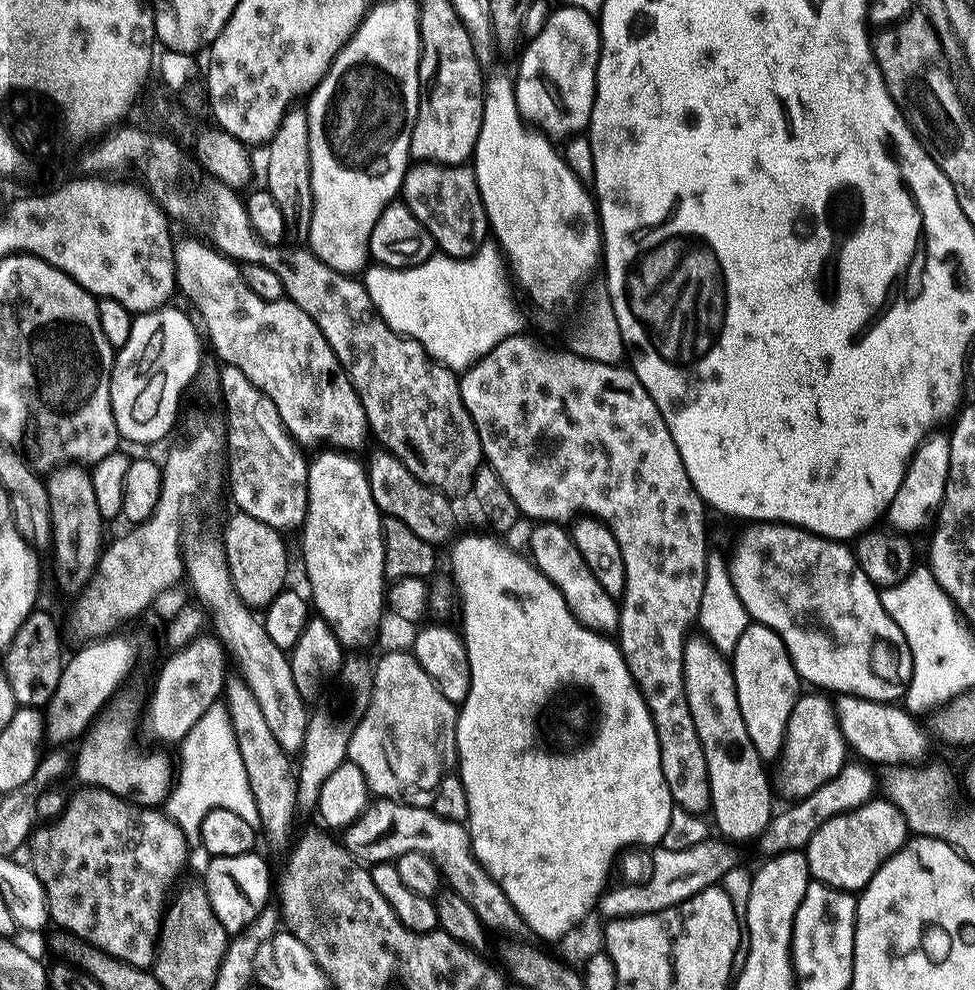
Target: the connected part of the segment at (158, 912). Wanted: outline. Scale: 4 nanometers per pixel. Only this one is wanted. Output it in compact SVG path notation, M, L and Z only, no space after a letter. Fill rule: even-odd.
M80 786L78 788L80 789L69 798L68 805L61 810L60 817L53 824L41 823L30 837L30 849L32 848L30 867L38 878L38 882L42 882L42 890L48 899L48 915L51 923L56 924L57 929L76 933L95 948L101 948L111 956L117 956L119 960L130 966L151 969L156 959L156 945L160 938L162 917L165 915L166 905L170 900L168 891L171 890L172 883L183 874L184 867L188 864L188 851L190 851L188 839L184 837L175 821L168 816L167 811L161 810L159 807L131 804L128 800L123 800L122 797L110 794L105 788L97 786Z

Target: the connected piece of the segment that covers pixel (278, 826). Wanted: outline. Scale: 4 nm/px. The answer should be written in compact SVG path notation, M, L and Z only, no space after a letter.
M229 679L225 683L222 698L228 706L234 726L234 738L238 738L238 750L242 754L242 766L246 766L250 790L256 799L260 815L259 827L262 832L264 828L268 836L284 836L291 830L292 819L298 813L293 757L282 750L278 738L274 738L274 733L262 714L262 706L258 706L258 698L254 698L250 686L246 686L244 680Z

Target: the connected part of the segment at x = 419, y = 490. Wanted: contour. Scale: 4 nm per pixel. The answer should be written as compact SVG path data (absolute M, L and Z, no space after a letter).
M380 450L377 453L372 461L367 461L366 471L370 494L374 494L374 502L380 507L381 513L398 518L398 522L406 522L406 526L410 526L410 530L414 530L418 538L430 542L433 546L444 543L447 545L457 535L453 501L444 493L437 492L435 488L414 478L414 474L410 474L410 470L406 470L406 466L402 466L399 458L391 452Z

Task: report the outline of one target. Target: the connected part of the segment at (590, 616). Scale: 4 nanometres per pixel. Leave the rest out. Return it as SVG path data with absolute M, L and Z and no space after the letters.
M540 522L528 536L527 555L540 572L560 588L562 598L566 598L566 606L574 614L574 618L582 626L592 628L601 634L612 634L620 627L620 605L617 597L606 594L606 586L598 583L598 578L586 566L586 558L582 558L578 546L574 546L571 531L560 522Z

